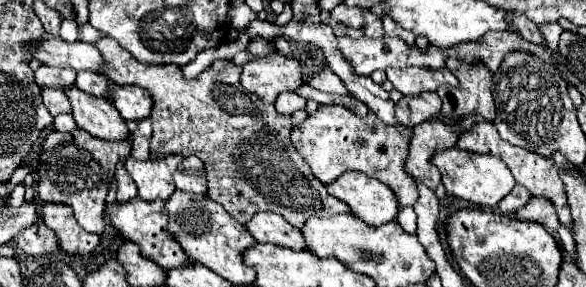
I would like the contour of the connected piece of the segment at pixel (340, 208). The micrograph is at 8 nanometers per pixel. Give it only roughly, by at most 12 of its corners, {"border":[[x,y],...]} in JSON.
{"border":[[113,38],[107,78],[153,96],[151,154],[197,156],[237,222],[349,214],[291,118],[215,60],[187,80]]}

